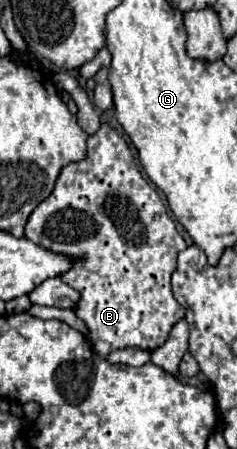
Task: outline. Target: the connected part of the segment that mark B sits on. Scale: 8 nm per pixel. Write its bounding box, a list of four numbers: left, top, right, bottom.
[24,123,186,359]

